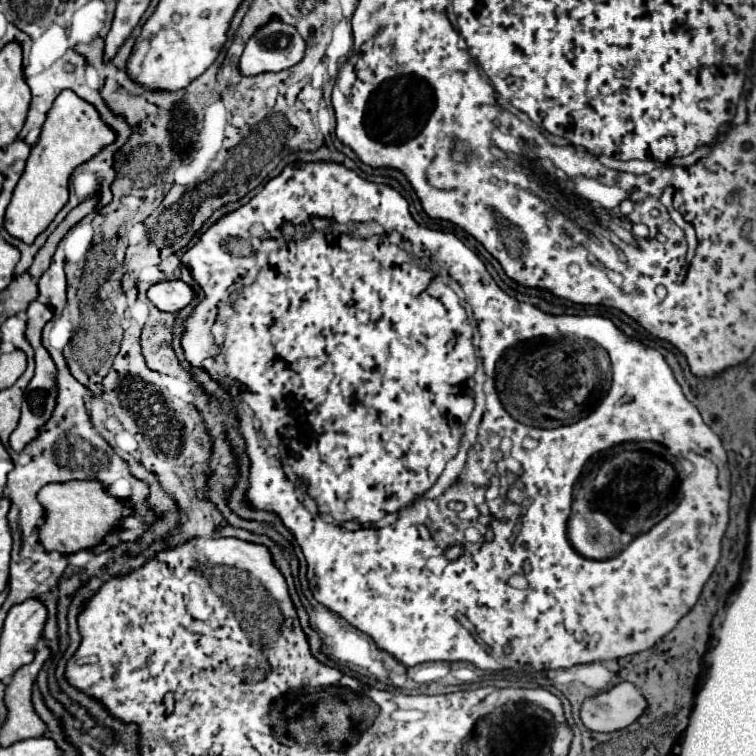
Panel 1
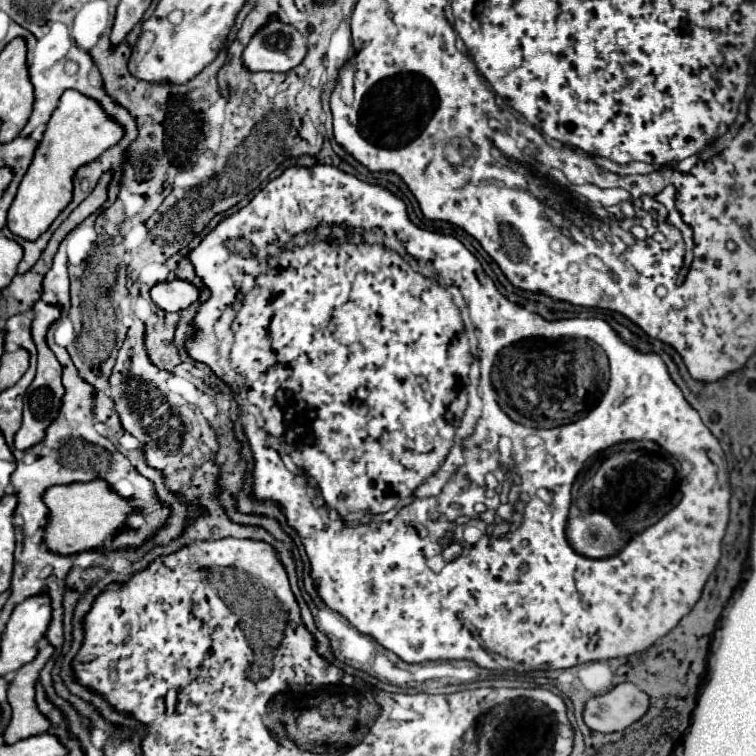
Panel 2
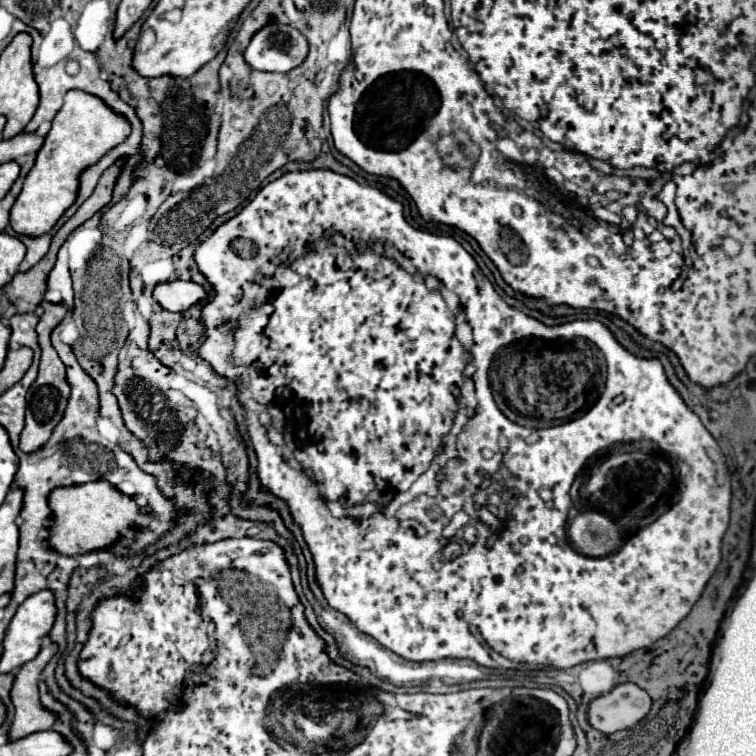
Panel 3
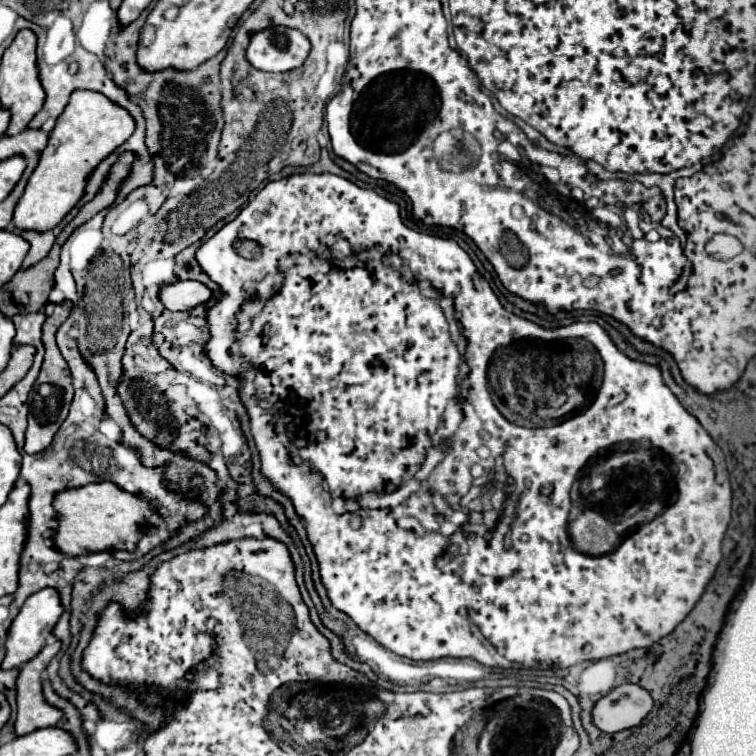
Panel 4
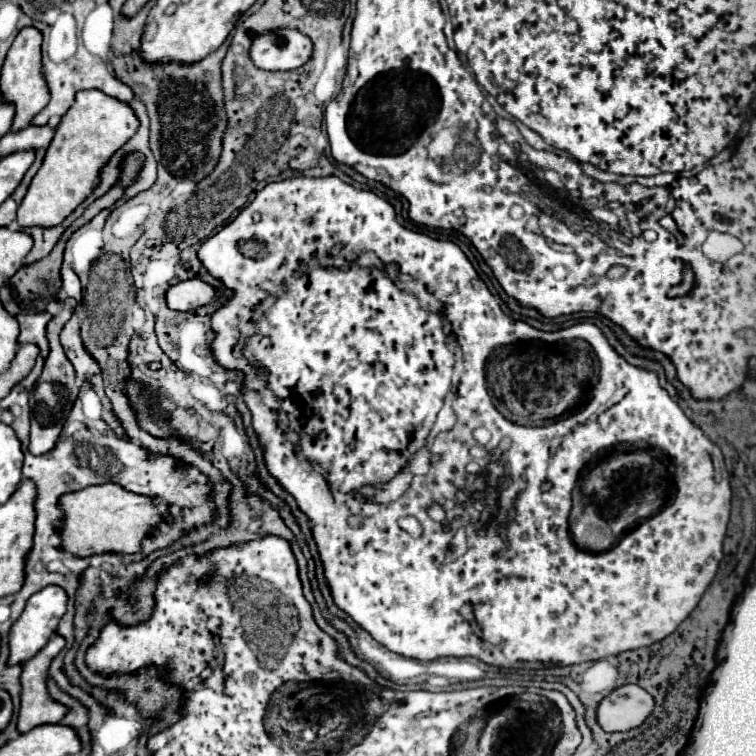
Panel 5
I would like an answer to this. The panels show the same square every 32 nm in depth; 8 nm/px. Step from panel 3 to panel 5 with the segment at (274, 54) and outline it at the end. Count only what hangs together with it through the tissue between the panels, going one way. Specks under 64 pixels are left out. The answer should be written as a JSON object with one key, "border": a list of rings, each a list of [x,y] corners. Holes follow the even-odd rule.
{"border":[[[276,28],[268,34],[258,34],[250,46],[254,66],[272,72],[296,70],[312,56],[312,40],[292,28]]]}

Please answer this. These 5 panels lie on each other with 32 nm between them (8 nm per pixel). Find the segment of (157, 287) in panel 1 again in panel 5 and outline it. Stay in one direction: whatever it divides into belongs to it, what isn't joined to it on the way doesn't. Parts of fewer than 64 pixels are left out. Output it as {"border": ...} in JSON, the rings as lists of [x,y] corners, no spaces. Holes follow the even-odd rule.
{"border":[[[194,278],[194,280],[184,280],[178,282],[174,286],[170,286],[164,294],[166,298],[166,306],[172,310],[180,310],[180,312],[188,312],[192,308],[210,304],[212,300],[218,298],[218,290],[212,288],[210,284]]]}

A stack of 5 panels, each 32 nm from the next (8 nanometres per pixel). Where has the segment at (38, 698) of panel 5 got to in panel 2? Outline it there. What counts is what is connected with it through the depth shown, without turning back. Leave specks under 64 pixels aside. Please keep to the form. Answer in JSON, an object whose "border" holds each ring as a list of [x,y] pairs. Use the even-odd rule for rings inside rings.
{"border":[[[42,638],[36,658],[14,674],[14,680],[8,686],[8,704],[12,708],[12,718],[2,732],[4,744],[14,744],[18,740],[48,732],[50,722],[38,712],[34,702],[34,684],[52,652],[54,648],[48,644],[48,640]]]}

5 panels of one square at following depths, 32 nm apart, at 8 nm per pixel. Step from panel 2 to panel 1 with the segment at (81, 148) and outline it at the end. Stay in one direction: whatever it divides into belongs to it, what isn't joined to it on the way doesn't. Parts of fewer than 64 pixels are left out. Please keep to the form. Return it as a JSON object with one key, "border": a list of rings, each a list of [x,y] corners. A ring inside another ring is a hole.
{"border":[[[70,90],[60,92],[52,102],[52,108],[46,112],[40,138],[32,146],[26,168],[12,192],[4,216],[6,232],[24,244],[32,244],[34,238],[48,228],[54,216],[68,202],[68,180],[72,170],[114,142],[114,138],[116,134],[102,122],[98,112],[88,102]]]}

